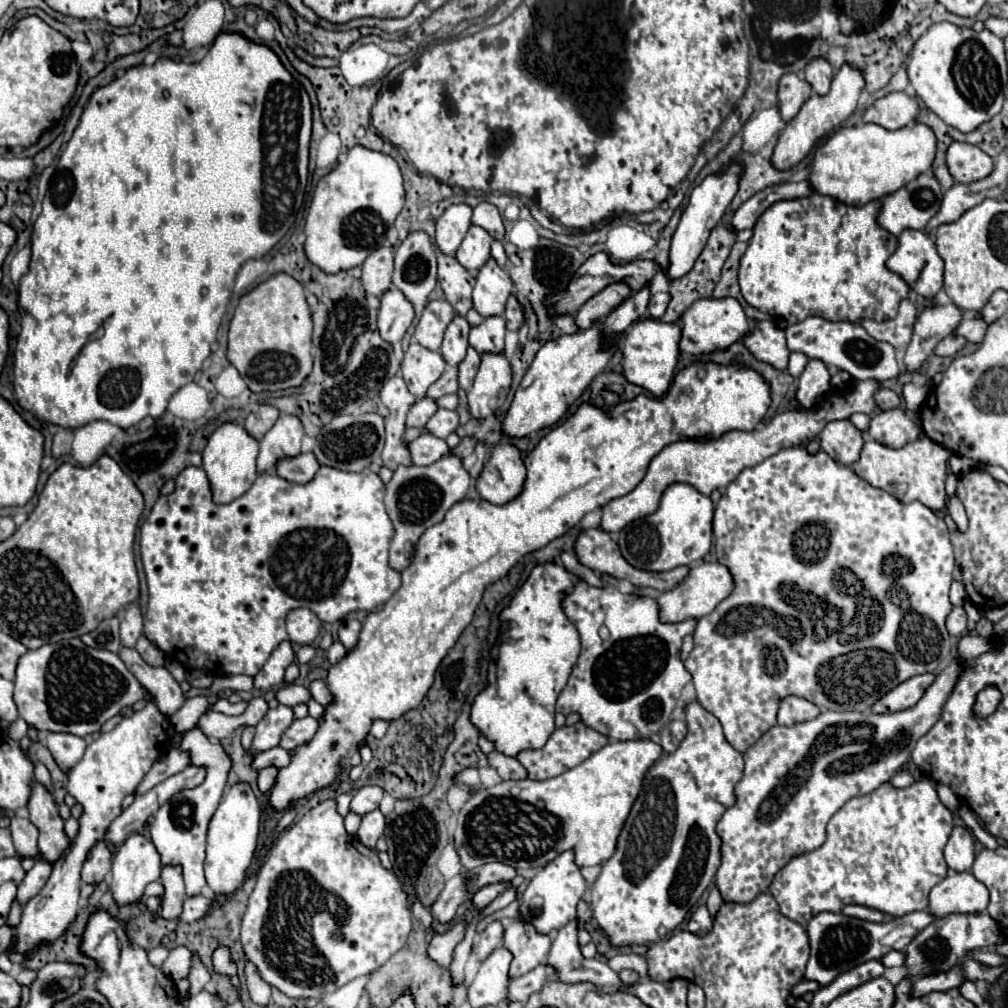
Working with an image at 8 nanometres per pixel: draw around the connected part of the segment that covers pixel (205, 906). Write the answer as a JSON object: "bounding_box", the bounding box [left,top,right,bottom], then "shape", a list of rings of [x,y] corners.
{"bounding_box":[180,895,212,923],"shape":[[[194,895],[194,897],[186,897],[184,899],[184,909],[180,913],[180,921],[186,921],[186,923],[192,923],[196,919],[202,919],[204,915],[208,915],[210,911],[210,905],[212,901],[210,899],[204,899],[202,895]]]}

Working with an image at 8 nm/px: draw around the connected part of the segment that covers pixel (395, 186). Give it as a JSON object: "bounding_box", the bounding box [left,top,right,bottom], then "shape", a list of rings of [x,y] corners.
{"bounding_box":[304,145,404,273],"shape":[[[356,145],[328,175],[324,175],[312,197],[304,233],[306,257],[324,273],[340,273],[362,265],[382,245],[388,245],[388,229],[404,207],[404,183],[398,163],[380,151]]]}

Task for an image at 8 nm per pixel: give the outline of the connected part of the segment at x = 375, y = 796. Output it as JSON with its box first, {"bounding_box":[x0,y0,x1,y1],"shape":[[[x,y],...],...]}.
{"bounding_box":[350,785,384,815],"shape":[[[374,785],[362,787],[354,793],[352,803],[350,803],[350,811],[358,813],[358,815],[366,815],[378,807],[382,795],[384,795],[384,791],[380,787],[374,787]]]}

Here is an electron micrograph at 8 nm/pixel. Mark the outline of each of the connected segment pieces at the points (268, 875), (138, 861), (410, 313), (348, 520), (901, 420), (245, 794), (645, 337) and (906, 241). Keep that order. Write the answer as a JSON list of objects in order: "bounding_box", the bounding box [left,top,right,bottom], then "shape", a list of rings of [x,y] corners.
[{"bounding_box":[240,799,412,999],"shape":[[[328,799],[328,801],[322,801],[318,803],[314,809],[310,809],[300,821],[296,821],[280,839],[278,843],[274,845],[274,849],[270,851],[266,863],[262,865],[260,873],[258,873],[258,879],[256,879],[256,887],[252,891],[252,895],[248,897],[248,909],[244,913],[244,919],[242,919],[242,935],[240,935],[240,941],[242,941],[242,947],[244,947],[244,953],[246,953],[246,959],[252,961],[262,979],[274,987],[278,987],[282,993],[286,993],[288,997],[294,997],[294,999],[304,999],[304,997],[324,997],[326,993],[332,993],[334,989],[346,985],[348,981],[360,977],[360,975],[368,975],[372,971],[376,971],[378,967],[382,967],[396,951],[400,951],[412,931],[412,909],[410,909],[410,903],[408,903],[408,897],[402,889],[402,885],[398,883],[398,879],[380,865],[380,859],[376,855],[376,851],[364,847],[354,835],[348,835],[346,829],[344,829],[344,817],[336,811],[336,803],[334,799]]]},{"bounding_box":[110,835,162,905],"shape":[[[130,835],[114,855],[110,891],[116,905],[128,905],[142,897],[148,883],[158,881],[162,873],[160,853],[154,843],[142,835]]]},{"bounding_box":[378,287,414,343],"shape":[[[390,287],[380,297],[380,309],[378,309],[378,329],[384,341],[396,343],[404,337],[406,329],[414,321],[414,307],[404,297],[402,291],[396,287]]]},{"bounding_box":[140,465,400,675],"shape":[[[322,465],[312,481],[308,483],[290,483],[276,473],[260,473],[254,485],[234,499],[232,503],[218,505],[212,501],[212,489],[210,481],[206,477],[206,471],[202,467],[186,467],[176,477],[176,489],[160,497],[150,511],[150,515],[144,519],[140,527],[140,553],[142,553],[142,565],[146,573],[146,581],[149,592],[146,609],[146,621],[144,621],[144,635],[156,643],[158,649],[162,649],[168,657],[182,663],[182,667],[196,667],[204,669],[210,675],[216,673],[228,673],[228,675],[256,675],[260,667],[266,663],[274,647],[288,639],[286,630],[286,615],[290,609],[306,607],[312,613],[318,615],[320,621],[334,623],[342,619],[350,611],[374,611],[378,605],[384,605],[398,589],[400,589],[400,573],[388,567],[388,545],[392,539],[392,523],[388,519],[386,507],[384,507],[384,483],[376,473],[370,469],[364,469],[360,473],[348,473],[334,467]]]},{"bounding_box":[868,407,922,447],"shape":[[[900,407],[876,413],[868,427],[868,435],[888,447],[902,447],[904,443],[918,439],[920,433],[922,427],[916,425],[914,419]]]},{"bounding_box":[206,783,260,893],"shape":[[[236,783],[226,789],[216,813],[208,825],[208,845],[206,845],[206,881],[214,893],[232,893],[236,891],[254,861],[258,845],[258,827],[260,827],[260,801],[254,795],[248,783]]]},{"bounding_box":[622,319,680,397],"shape":[[[646,319],[646,321],[636,321],[628,327],[624,335],[624,349],[622,349],[622,375],[650,391],[656,397],[662,397],[670,381],[674,377],[674,367],[678,363],[678,341],[680,341],[680,327],[674,323],[664,323],[658,319]]]},{"bounding_box":[886,229,944,297],"shape":[[[906,229],[898,237],[898,249],[886,261],[886,267],[922,297],[934,297],[942,287],[944,263],[936,253],[934,241],[924,231]]]}]

